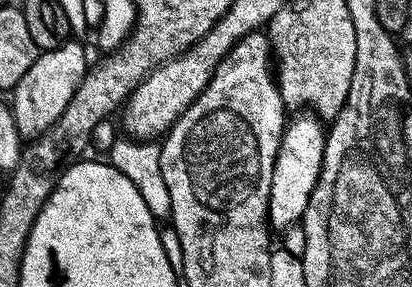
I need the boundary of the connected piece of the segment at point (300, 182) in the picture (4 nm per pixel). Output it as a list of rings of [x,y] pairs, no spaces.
[[[303,112],[286,123],[281,136],[280,148],[276,154],[275,166],[272,170],[271,198],[268,200],[268,216],[270,227],[284,232],[306,212],[311,191],[314,190],[321,173],[322,158],[325,153],[326,131],[322,121],[313,114]]]

